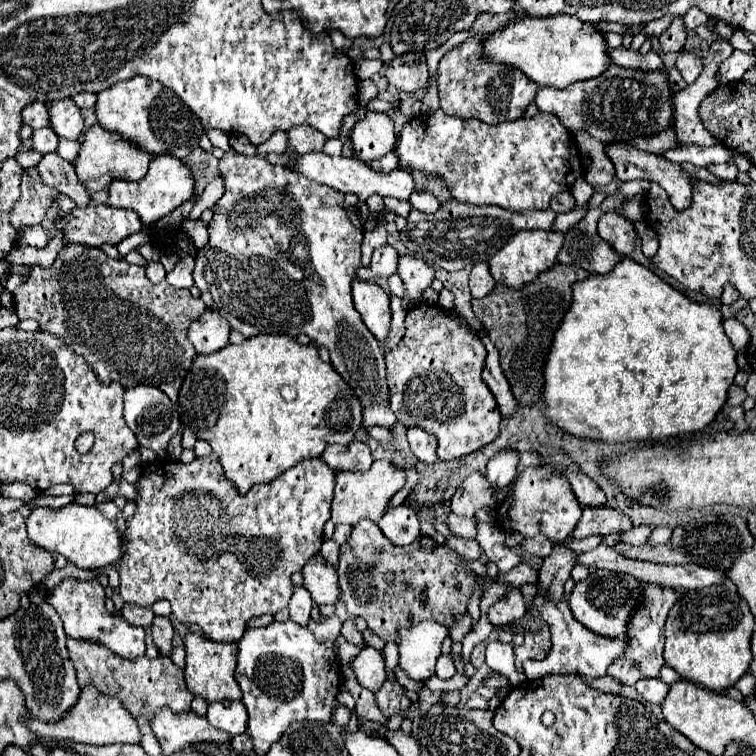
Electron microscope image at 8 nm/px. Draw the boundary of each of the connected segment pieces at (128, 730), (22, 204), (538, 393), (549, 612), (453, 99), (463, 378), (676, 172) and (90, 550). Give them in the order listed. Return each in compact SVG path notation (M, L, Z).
M94 686L84 688L78 704L74 706L74 710L70 710L70 714L60 720L60 722L48 722L42 724L40 720L32 720L28 716L22 716L22 722L36 732L38 736L44 738L60 738L60 740L74 740L74 742L84 742L84 744L94 744L94 746L104 746L104 744L140 744L142 734L140 728L134 720L134 716L120 704L120 700L104 696L102 692L96 692Z
M36 168L24 170L20 192L22 192L20 200L12 206L12 212L10 212L10 220L14 228L40 224L46 208L52 204L52 198L58 194L54 188L48 188L46 184L42 184Z
M556 262L548 272L542 272L536 280L532 280L532 284L526 284L520 290L496 286L484 298L472 300L476 318L484 324L492 344L500 352L502 372L508 378L518 402L526 406L542 402L544 358L552 344L552 336L570 306L570 284L576 280L584 280L586 276L588 272L584 272L584 268Z
M536 584L536 596L532 600L532 606L538 614L538 618L550 628L552 632L552 648L544 660L524 660L524 674L528 680L538 680L546 674L580 674L588 678L604 676L606 668L622 656L622 652L628 650L628 642L620 638L606 638L596 636L596 632L584 628L568 608L566 600L554 600L548 594L542 592L540 584Z
M486 34L470 36L442 56L438 64L440 108L448 116L478 118L486 124L522 118L526 106L536 96L538 84L532 84L532 80L528 80L528 76L522 72L516 72L516 68L508 68L508 64L492 64L490 60L484 60L484 52L480 52L480 42L484 42L484 36Z
M420 302L416 308L406 314L406 334L398 342L396 348L384 352L386 370L388 370L388 386L392 392L390 408L396 418L406 426L420 426L426 432L438 436L438 458L440 460L456 460L460 456L472 454L478 448L490 444L498 436L498 426L502 420L496 398L490 388L482 380L484 370L484 344L476 336L474 328L462 316L452 316L446 308L438 304Z
M614 142L614 144L606 144L604 148L606 156L612 160L614 168L616 168L616 176L620 180L632 180L632 178L642 178L642 180L650 180L650 182L658 182L670 196L672 206L676 208L676 212L684 212L690 206L692 200L692 180L690 176L674 162L666 160L664 156L658 154L650 154L644 150L638 150L626 142Z
M68 504L62 508L48 508L48 506L36 506L32 508L30 516L26 518L28 526L28 538L48 550L62 554L68 562L72 562L78 568L106 568L122 558L122 536L116 530L116 522L108 520L96 506L82 506L82 504Z

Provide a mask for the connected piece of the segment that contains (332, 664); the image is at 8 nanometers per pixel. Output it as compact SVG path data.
M338 616L322 618L322 622L312 622L308 626L298 626L296 622L272 622L264 628L248 628L244 636L236 642L238 644L238 666L236 666L236 682L240 684L244 698L242 704L248 710L248 734L254 740L254 752L266 754L274 742L282 738L286 728L296 720L330 720L336 694L340 688L338 678L338 662L334 654L334 640L340 634L342 622Z

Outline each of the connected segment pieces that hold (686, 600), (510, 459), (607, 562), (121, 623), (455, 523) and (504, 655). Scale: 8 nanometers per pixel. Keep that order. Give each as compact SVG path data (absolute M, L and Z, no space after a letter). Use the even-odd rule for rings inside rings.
M724 586L682 592L666 620L664 660L684 680L690 680L698 686L714 692L730 688L750 668L752 630L754 616L746 600L742 600L736 592Z
M500 450L490 462L488 462L488 470L486 470L486 478L492 484L492 488L506 488L514 474L516 474L516 464L518 464L518 454L514 450Z
M598 546L590 552L584 552L578 556L578 562L584 564L584 566L598 566L598 568L608 568L608 570L614 570L614 562L620 562L620 560L630 560L630 558L624 558L620 556L614 548L610 546Z
M68 578L48 594L48 602L54 606L64 622L64 630L72 638L98 640L122 658L138 658L146 652L146 632L140 626L132 626L122 616L114 616L104 606L104 588L96 580Z
M450 514L446 518L446 524L448 524L448 528L450 528L452 534L464 536L464 538L476 538L476 534L478 534L478 528L476 528L476 522L474 520L458 518L456 514Z
M488 642L486 646L486 664L496 672L506 676L514 686L520 684L524 678L514 666L514 652L512 644L502 644L502 642Z

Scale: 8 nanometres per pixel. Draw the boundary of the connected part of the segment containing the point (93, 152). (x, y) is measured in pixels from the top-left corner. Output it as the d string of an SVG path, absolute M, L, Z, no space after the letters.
M94 124L90 130L86 130L82 148L72 164L76 168L76 176L78 176L80 184L86 190L98 192L98 190L106 190L114 178L122 178L122 180L144 178L146 170L148 170L148 162L150 162L150 154L142 152L140 148L134 148L132 144L126 144L120 136L106 132L100 124Z

